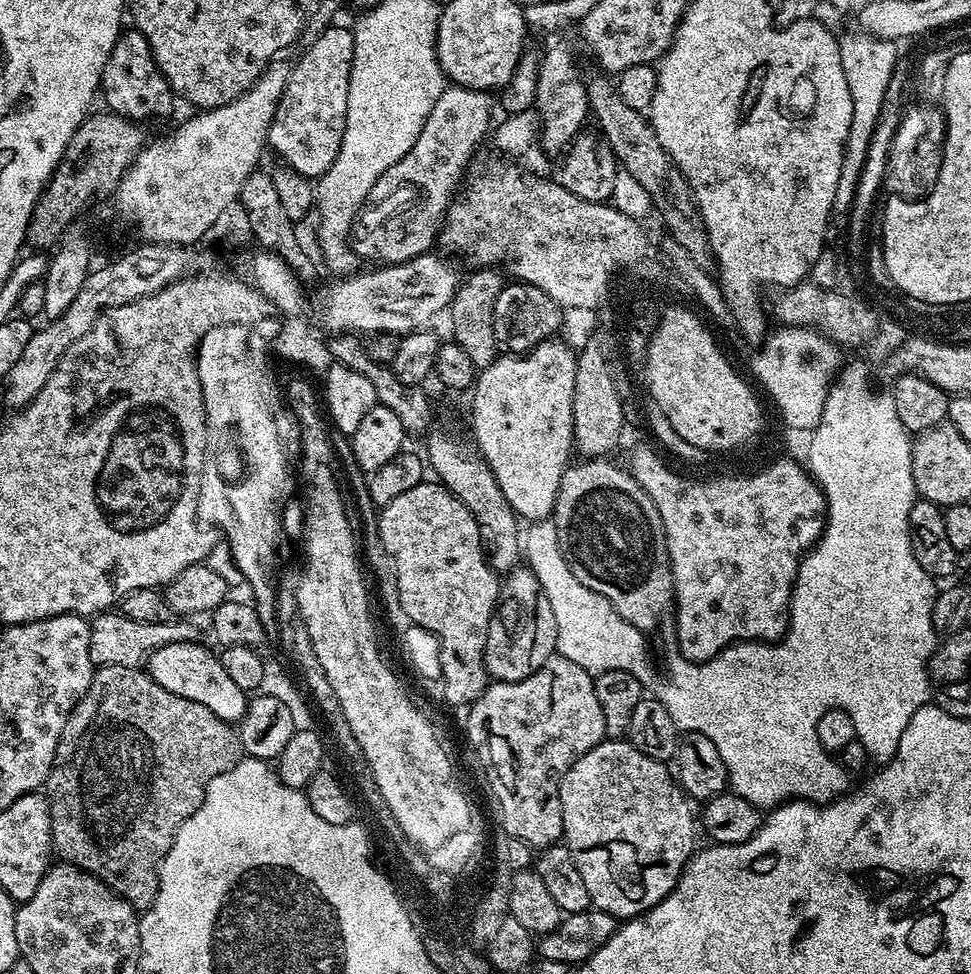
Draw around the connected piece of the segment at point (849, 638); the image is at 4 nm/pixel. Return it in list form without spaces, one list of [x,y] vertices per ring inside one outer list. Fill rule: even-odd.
[[[856,360],[839,371],[830,387],[824,404],[821,420],[811,433],[812,441],[808,444],[808,460],[806,467],[812,473],[812,479],[820,485],[824,492],[826,505],[826,523],[824,534],[816,541],[814,547],[800,562],[796,575],[796,586],[792,590],[792,607],[788,613],[788,630],[779,642],[761,642],[759,640],[741,640],[739,644],[730,644],[719,654],[709,660],[685,660],[676,654],[668,664],[668,677],[660,684],[658,699],[666,710],[670,710],[670,718],[674,718],[677,729],[681,733],[697,732],[706,734],[714,746],[718,746],[718,754],[722,754],[722,762],[726,762],[728,783],[731,791],[737,796],[746,798],[755,808],[771,810],[789,800],[807,800],[818,805],[825,805],[839,800],[845,795],[844,776],[846,769],[838,762],[835,755],[829,754],[818,742],[818,718],[831,708],[841,708],[854,718],[856,739],[868,751],[873,761],[887,762],[894,758],[898,746],[902,742],[902,734],[906,726],[910,726],[910,718],[918,714],[918,710],[929,703],[934,689],[930,679],[930,661],[938,647],[938,633],[932,621],[932,611],[938,591],[934,577],[914,558],[914,550],[910,542],[910,510],[916,504],[918,493],[914,486],[912,473],[912,440],[902,426],[890,394],[880,394],[872,388],[869,366],[862,360]]]

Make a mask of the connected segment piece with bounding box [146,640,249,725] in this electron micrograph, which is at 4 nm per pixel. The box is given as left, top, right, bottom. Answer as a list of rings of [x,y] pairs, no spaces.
[[[187,640],[155,648],[147,657],[146,671],[154,682],[158,682],[158,686],[162,686],[162,690],[170,690],[170,694],[178,694],[178,698],[190,698],[190,702],[202,702],[202,706],[214,710],[218,718],[235,725],[248,709],[249,697],[245,689],[239,688],[230,674],[226,674],[219,655],[200,643]]]

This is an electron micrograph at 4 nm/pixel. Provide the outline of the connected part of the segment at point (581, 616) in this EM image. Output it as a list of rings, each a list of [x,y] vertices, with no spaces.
[[[555,519],[533,520],[527,525],[522,536],[522,556],[526,561],[526,567],[532,571],[534,578],[538,578],[540,592],[546,594],[550,601],[550,610],[554,610],[554,626],[556,627],[556,652],[559,655],[570,658],[570,662],[578,662],[578,666],[585,668],[587,672],[599,674],[606,670],[626,670],[634,674],[642,682],[648,682],[652,676],[652,664],[648,661],[648,644],[645,633],[639,632],[630,622],[626,622],[610,606],[602,594],[594,594],[590,586],[582,586],[578,578],[566,566],[564,555],[558,542]]]

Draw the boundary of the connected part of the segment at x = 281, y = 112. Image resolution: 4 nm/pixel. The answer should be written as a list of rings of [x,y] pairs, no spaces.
[[[329,26],[316,37],[313,44],[303,49],[300,61],[292,64],[292,73],[286,82],[286,90],[280,99],[272,128],[268,132],[267,147],[281,156],[283,163],[293,168],[298,174],[309,178],[319,178],[338,158],[342,146],[342,134],[346,130],[346,102],[350,90],[350,70],[354,58],[354,38],[352,28],[335,28]]]

